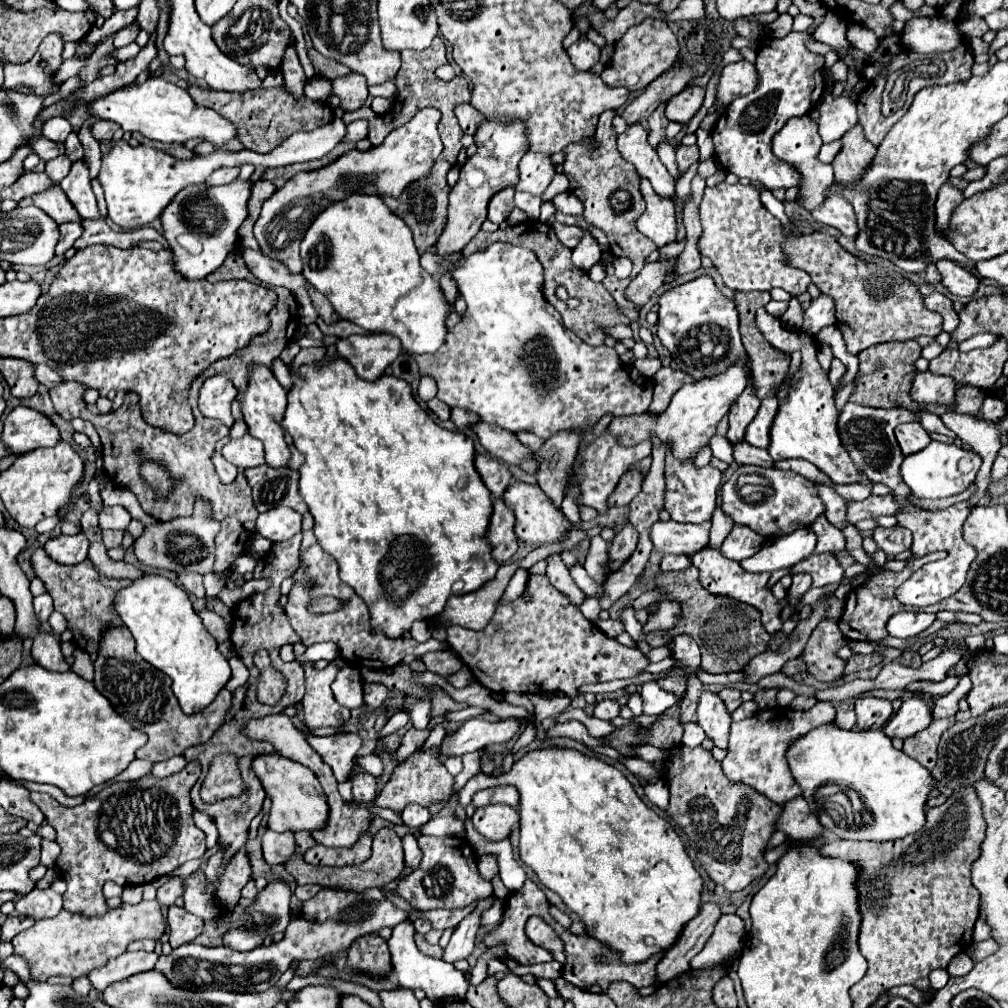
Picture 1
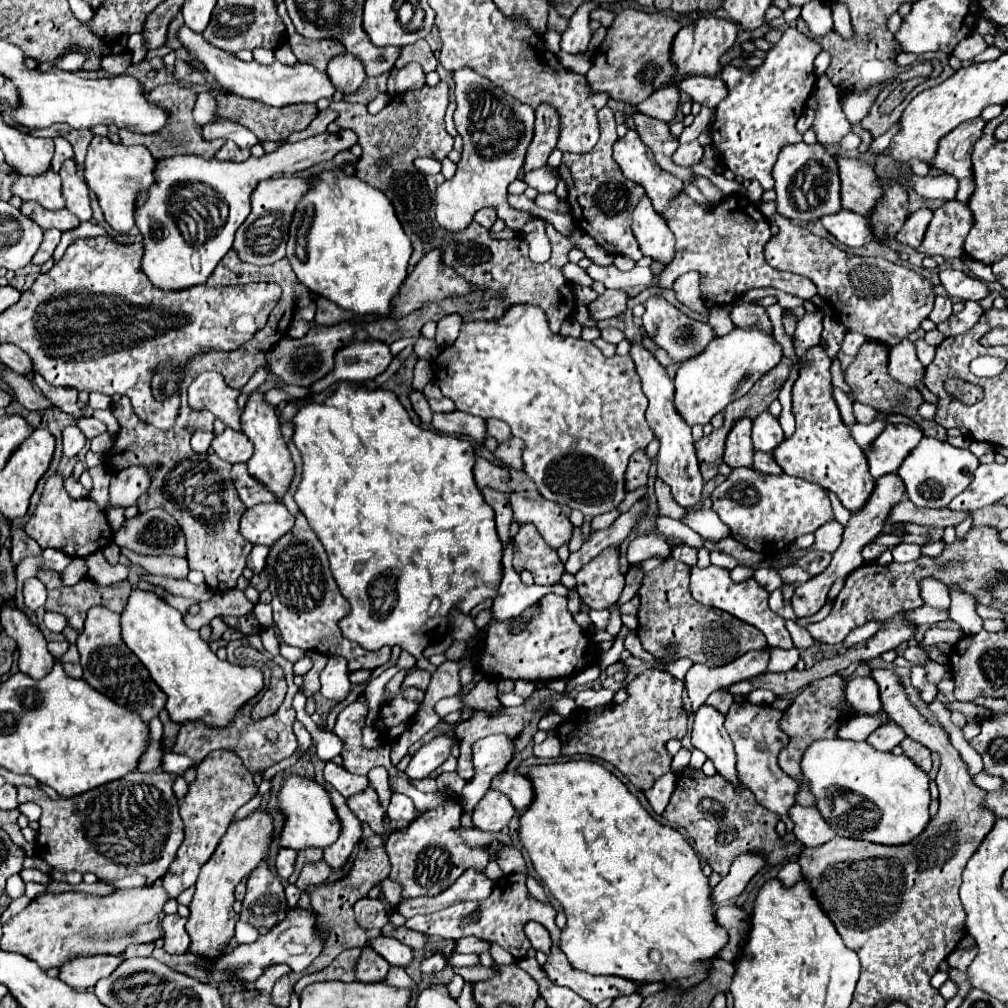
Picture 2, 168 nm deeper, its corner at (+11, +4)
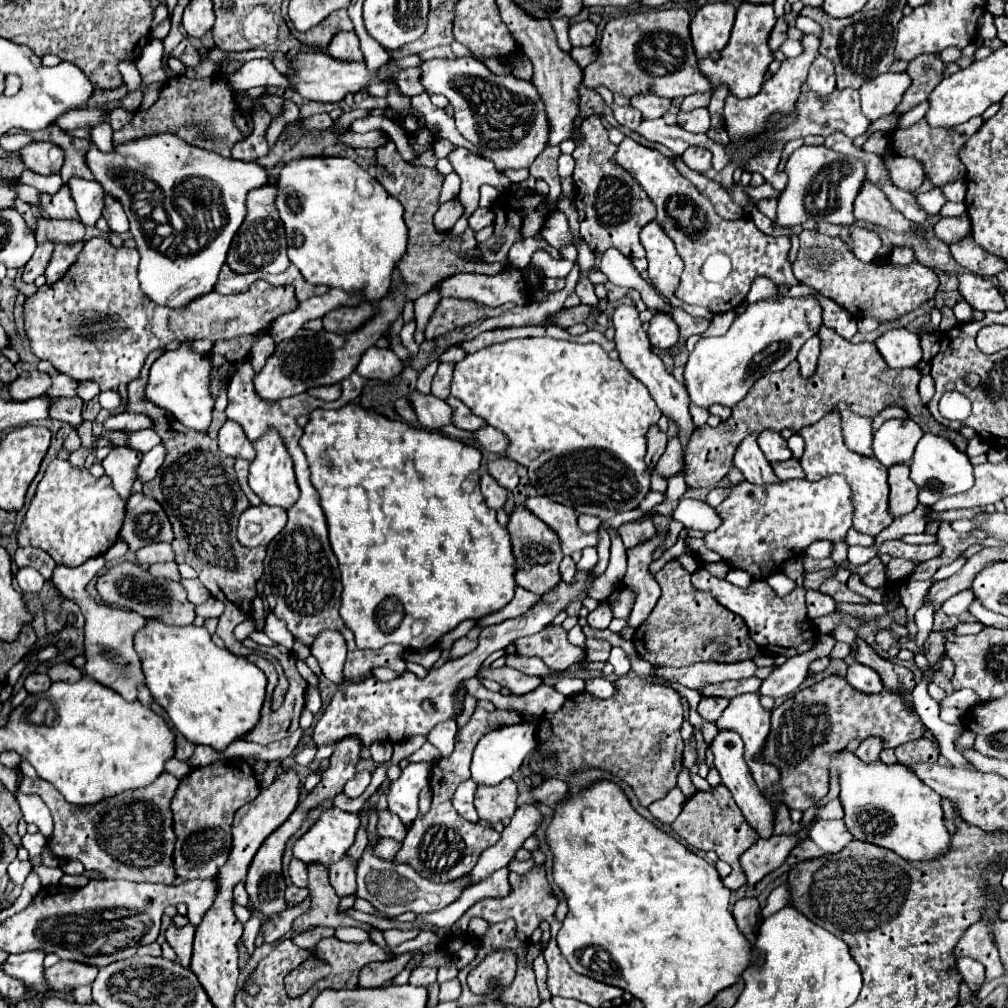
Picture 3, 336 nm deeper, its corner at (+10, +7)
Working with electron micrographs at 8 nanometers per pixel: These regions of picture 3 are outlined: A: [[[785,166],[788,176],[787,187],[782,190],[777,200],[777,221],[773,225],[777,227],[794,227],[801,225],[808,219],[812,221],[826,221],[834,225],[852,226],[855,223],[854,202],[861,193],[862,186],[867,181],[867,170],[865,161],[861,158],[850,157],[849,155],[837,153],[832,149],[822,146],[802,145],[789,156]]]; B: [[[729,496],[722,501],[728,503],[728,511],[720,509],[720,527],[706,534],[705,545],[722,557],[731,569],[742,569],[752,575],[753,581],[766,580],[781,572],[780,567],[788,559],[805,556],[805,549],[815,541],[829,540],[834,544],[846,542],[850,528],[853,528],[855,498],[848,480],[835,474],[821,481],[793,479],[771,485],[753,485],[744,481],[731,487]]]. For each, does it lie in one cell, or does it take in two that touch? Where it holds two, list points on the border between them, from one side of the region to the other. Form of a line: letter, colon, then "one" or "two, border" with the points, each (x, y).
A: one
B: one

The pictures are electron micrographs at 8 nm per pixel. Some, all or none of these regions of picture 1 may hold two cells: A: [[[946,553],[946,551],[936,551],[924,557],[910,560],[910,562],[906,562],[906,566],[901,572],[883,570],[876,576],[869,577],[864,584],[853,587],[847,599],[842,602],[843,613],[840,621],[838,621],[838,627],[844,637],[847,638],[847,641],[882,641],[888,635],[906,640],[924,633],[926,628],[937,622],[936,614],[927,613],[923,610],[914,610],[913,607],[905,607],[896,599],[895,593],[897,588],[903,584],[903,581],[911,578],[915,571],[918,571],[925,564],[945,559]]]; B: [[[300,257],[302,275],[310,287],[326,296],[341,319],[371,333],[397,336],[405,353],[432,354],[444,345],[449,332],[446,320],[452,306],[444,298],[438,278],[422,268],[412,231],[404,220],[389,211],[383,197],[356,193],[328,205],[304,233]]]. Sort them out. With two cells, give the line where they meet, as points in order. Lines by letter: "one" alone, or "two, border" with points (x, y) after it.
A: two, border (913, 610), (900, 610), (894, 613), (885, 622), (885, 629), (889, 634)
B: one

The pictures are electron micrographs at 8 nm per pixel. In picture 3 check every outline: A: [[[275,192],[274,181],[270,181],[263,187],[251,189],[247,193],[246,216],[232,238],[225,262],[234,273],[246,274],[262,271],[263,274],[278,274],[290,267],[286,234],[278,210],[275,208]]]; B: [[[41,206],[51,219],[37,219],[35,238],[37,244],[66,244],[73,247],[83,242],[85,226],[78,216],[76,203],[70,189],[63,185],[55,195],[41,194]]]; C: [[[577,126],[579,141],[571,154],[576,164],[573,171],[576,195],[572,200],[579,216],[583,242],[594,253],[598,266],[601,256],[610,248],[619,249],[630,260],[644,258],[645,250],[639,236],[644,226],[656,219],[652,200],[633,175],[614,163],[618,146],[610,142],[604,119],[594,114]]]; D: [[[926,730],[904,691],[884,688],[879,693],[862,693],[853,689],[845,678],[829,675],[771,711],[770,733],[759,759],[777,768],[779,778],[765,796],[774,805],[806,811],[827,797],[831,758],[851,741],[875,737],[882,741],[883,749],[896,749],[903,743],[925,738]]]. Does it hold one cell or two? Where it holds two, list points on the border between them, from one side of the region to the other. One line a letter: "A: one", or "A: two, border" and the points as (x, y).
A: one
B: two, border (51, 219), (70, 219), (80, 222)
C: one
D: one

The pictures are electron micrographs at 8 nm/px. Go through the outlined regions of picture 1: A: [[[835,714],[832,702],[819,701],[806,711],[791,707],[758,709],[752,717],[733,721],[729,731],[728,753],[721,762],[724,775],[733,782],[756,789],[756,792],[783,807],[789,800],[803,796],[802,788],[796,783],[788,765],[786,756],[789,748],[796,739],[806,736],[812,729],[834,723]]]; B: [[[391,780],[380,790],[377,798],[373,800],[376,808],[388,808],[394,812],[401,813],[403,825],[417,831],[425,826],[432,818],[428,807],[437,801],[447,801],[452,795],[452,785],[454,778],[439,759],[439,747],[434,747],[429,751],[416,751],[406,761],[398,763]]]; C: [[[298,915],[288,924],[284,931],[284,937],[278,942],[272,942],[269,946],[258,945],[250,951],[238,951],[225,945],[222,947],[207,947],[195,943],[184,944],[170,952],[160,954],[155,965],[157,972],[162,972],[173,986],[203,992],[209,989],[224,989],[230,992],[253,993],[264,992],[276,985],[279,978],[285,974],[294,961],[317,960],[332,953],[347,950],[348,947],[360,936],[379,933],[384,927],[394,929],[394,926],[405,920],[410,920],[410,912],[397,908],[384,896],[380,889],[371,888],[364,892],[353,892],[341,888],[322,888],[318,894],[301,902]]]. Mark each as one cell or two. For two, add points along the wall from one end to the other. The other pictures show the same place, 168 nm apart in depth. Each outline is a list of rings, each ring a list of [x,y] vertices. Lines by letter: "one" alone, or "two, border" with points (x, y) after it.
A: one
B: two, border (427, 807), (419, 803), (410, 802), (401, 812)
C: one

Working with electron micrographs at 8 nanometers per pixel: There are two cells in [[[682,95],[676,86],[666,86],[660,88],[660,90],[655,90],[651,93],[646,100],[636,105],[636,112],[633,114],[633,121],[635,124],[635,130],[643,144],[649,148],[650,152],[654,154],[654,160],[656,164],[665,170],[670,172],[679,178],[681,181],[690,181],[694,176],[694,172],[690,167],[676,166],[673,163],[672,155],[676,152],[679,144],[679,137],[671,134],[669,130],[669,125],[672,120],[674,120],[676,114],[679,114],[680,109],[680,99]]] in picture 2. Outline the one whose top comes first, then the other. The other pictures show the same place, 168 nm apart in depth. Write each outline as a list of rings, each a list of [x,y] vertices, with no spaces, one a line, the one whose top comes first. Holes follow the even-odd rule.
[[[676,86],[662,87],[636,105],[635,110],[670,125],[676,114],[679,114],[681,97],[682,95]]]
[[[634,112],[633,121],[635,130],[643,144],[649,148],[650,152],[654,154],[656,164],[679,178],[681,181],[690,181],[694,176],[694,172],[690,167],[676,166],[673,163],[672,155],[676,152],[679,144],[679,137],[671,134],[669,125],[651,118],[651,116],[643,115],[642,112]]]

